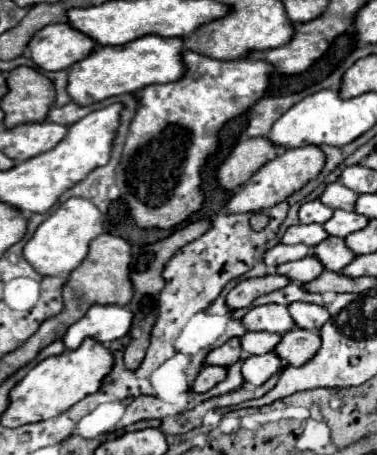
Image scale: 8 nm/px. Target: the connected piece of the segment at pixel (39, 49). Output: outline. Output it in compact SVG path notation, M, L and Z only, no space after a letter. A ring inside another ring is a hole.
M71 24L45 26L29 42L33 62L47 72L71 68L75 62L87 58L95 46L93 38L75 30Z

